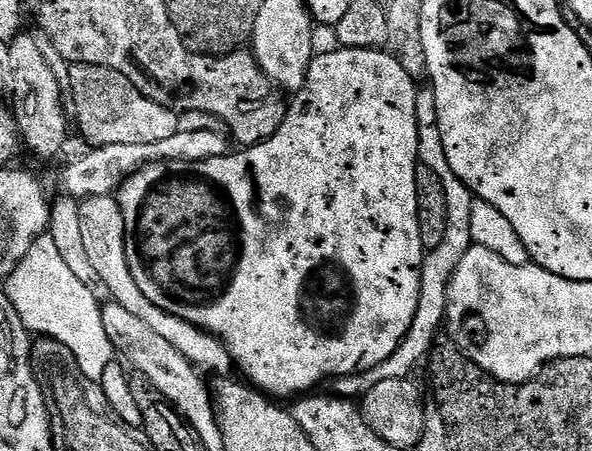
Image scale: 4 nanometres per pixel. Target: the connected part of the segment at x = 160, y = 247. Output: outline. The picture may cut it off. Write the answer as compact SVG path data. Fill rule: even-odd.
M334 47L331 53L319 52L314 60L310 63L310 70L306 76L306 82L302 90L293 94L292 100L289 102L286 110L286 118L284 123L280 123L280 127L276 131L276 135L272 135L267 141L261 141L258 145L252 145L243 148L242 153L231 151L224 157L216 159L204 159L203 161L179 161L177 159L163 159L161 161L151 161L149 165L142 166L141 169L134 170L129 177L122 183L121 189L118 190L116 196L118 206L122 212L124 219L124 231L126 232L126 258L128 259L128 267L132 271L132 279L136 279L136 283L140 286L140 291L144 291L144 295L148 295L148 299L152 299L152 303L156 303L158 307L164 311L168 311L172 315L176 315L180 319L184 319L188 323L192 323L196 328L202 329L205 333L210 333L218 338L230 353L231 360L240 368L244 374L245 380L253 385L255 389L262 390L263 393L274 399L282 399L278 397L297 398L299 395L309 394L325 377L329 379L337 379L344 376L352 376L359 370L372 369L378 364L384 363L399 347L409 328L412 327L413 319L416 318L417 304L420 301L422 265L424 258L424 250L422 248L422 240L420 239L420 223L418 222L418 208L416 207L416 171L420 164L418 157L418 141L417 141L417 115L416 115L416 97L418 89L416 88L415 78L408 75L408 71L404 71L404 67L389 51L382 49L343 49Z

